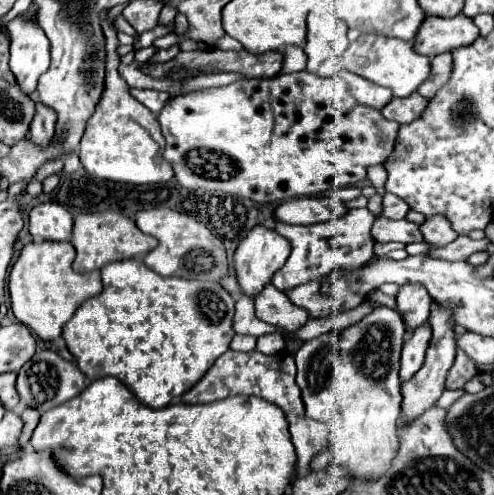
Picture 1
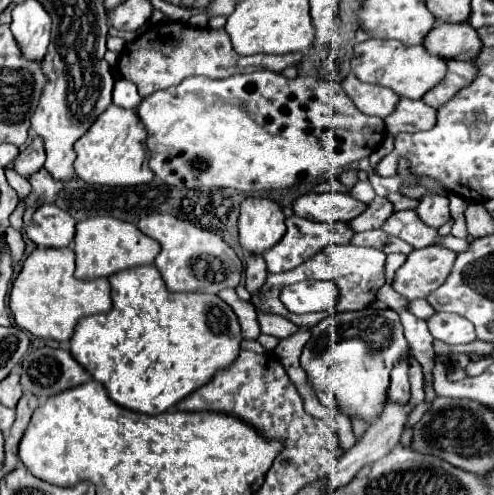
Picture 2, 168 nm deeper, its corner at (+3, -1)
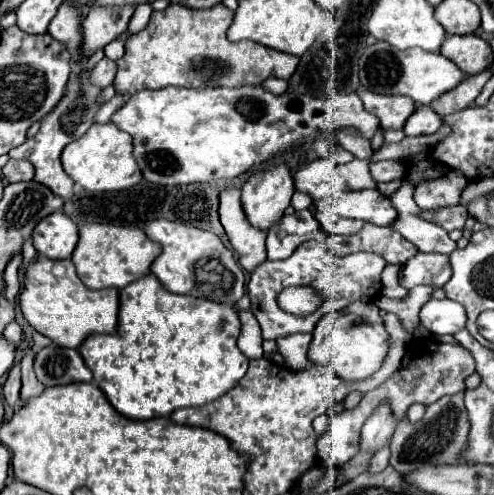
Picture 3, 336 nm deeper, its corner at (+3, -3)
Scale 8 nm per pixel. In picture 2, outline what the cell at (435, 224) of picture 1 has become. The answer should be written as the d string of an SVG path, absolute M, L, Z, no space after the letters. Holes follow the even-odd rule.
M427 194L427 198L419 200L417 214L429 226L439 228L449 220L449 198L445 194Z

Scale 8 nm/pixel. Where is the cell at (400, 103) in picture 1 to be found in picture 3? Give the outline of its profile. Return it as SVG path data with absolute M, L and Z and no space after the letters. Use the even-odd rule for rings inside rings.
M417 106L415 112L409 116L409 120L403 126L405 136L421 136L421 134L433 134L441 128L441 118L437 112L433 112L429 106Z

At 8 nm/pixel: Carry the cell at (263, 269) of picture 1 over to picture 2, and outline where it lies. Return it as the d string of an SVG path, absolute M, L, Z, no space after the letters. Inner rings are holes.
M249 196L239 206L239 240L247 254L263 254L285 234L285 214L279 202Z

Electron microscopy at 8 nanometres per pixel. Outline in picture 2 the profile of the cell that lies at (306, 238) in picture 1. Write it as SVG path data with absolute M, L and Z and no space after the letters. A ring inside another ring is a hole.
M289 216L287 218L287 232L285 236L277 242L277 246L271 246L271 250L267 250L267 254L263 254L265 262L267 262L267 270L269 272L285 272L285 270L293 270L295 266L299 266L301 262L309 260L311 256L315 256L319 250L323 250L329 244L347 244L353 236L353 230L345 224L345 222L313 222L301 216Z

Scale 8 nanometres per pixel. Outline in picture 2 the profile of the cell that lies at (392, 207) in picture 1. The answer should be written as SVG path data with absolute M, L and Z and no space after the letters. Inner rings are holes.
M375 196L375 200L369 204L369 208L359 218L353 218L349 222L349 226L355 232L365 232L365 230L381 228L383 222L391 216L391 212L393 212L393 204L387 202L387 198Z

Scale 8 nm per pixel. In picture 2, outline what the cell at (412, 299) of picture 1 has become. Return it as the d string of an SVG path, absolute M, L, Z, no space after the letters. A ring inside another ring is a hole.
M429 246L413 250L407 262L397 270L393 288L403 294L409 302L415 298L427 298L429 292L437 290L451 274L451 264L457 254L441 246Z

